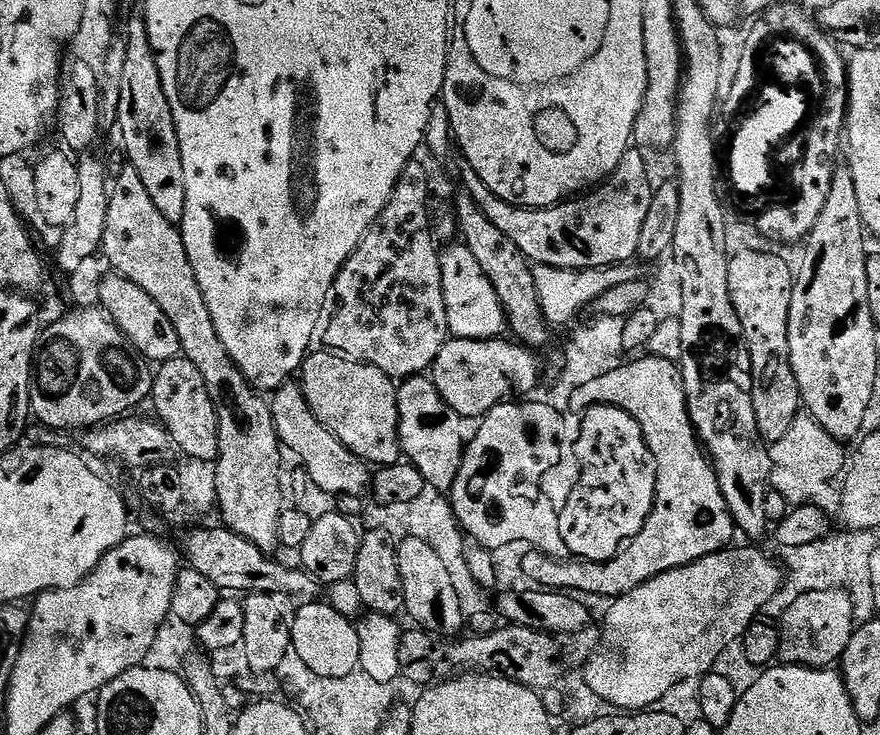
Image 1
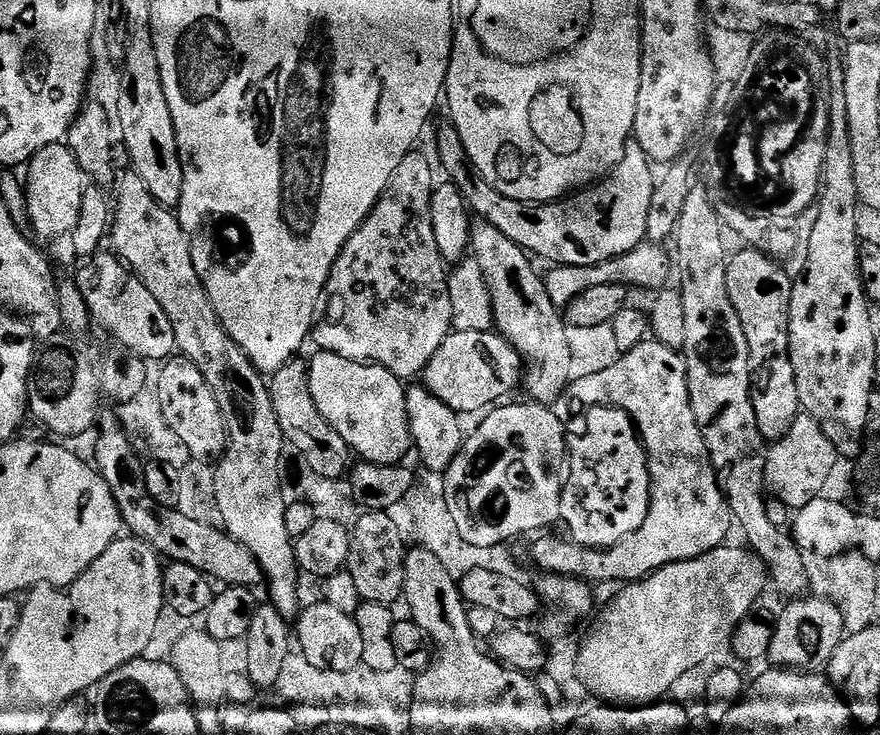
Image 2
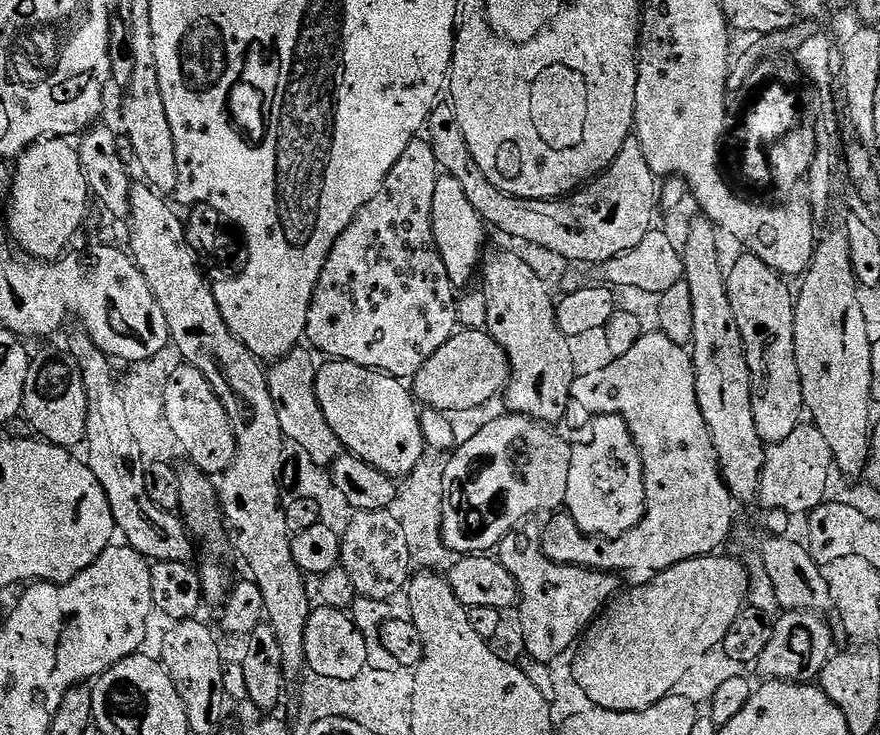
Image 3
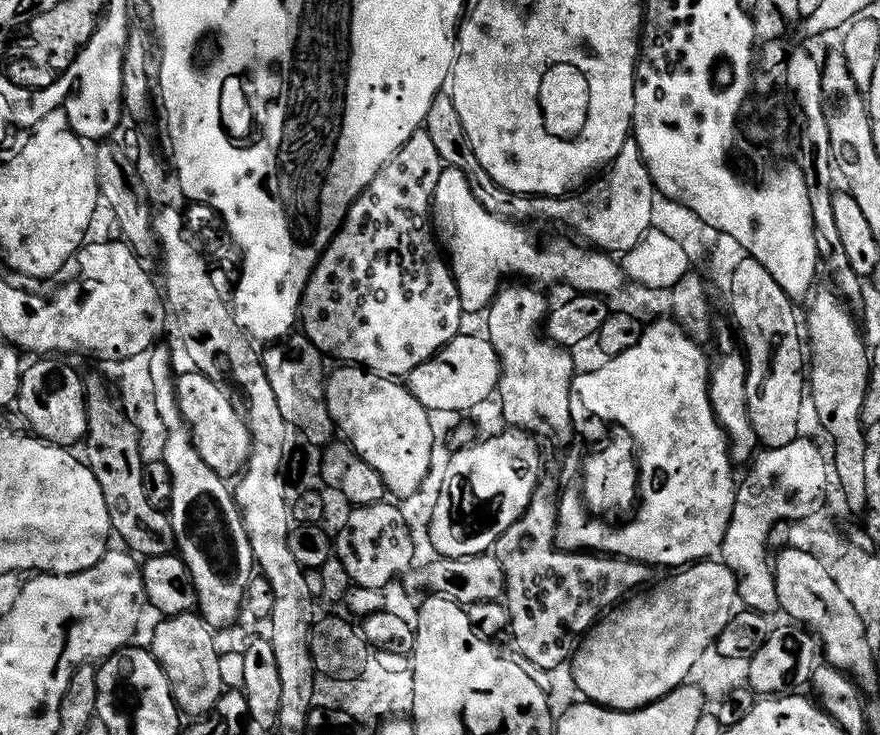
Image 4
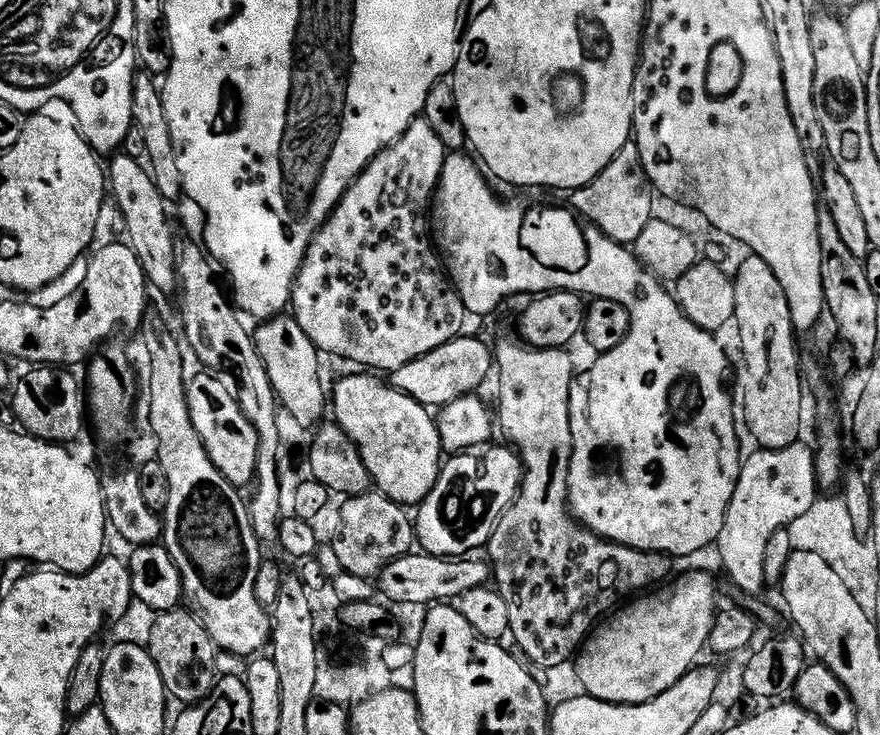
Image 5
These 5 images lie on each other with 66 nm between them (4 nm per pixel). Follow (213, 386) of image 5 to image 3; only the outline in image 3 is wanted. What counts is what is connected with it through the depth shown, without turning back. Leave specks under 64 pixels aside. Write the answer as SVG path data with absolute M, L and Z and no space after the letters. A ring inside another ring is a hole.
M177 364L172 373L167 373L164 381L166 419L174 430L174 438L178 438L181 453L185 457L192 456L191 463L205 476L219 477L227 472L236 457L236 435L232 423L204 375L192 364Z

